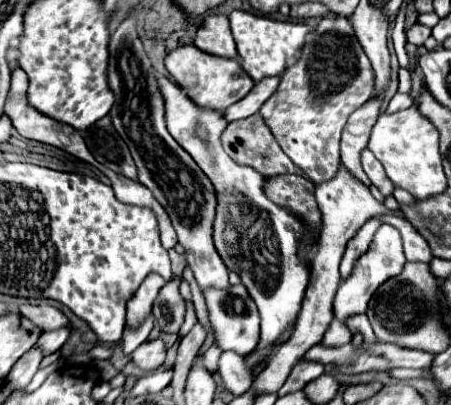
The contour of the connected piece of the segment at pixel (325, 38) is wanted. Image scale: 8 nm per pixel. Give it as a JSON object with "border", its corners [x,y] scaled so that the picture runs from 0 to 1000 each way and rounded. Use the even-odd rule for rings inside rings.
{"border":[[[716,42],[690,96],[672,111],[663,151],[663,170],[627,180],[619,220],[574,279],[627,378],[707,457],[747,432],[756,323],[769,289],[823,244],[831,180],[787,91],[778,52],[761,42]]]}

